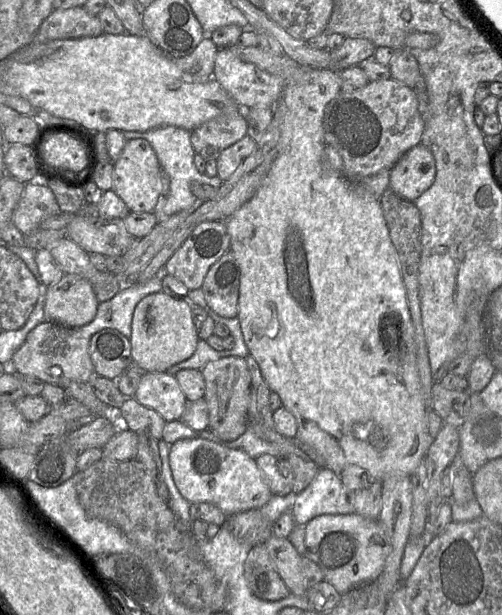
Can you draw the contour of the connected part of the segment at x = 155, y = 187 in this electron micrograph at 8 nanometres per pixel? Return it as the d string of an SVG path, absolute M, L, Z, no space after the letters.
M146 139L126 141L118 159L113 163L112 190L132 212L156 212L161 205L160 163L152 146Z

